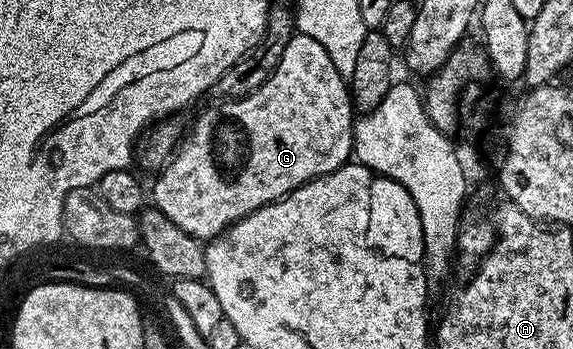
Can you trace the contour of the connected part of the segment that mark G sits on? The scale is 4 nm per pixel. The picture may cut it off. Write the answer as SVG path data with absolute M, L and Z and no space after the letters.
M293 33L282 60L254 93L221 101L221 106L212 106L197 116L192 131L187 131L163 170L155 175L156 183L150 186L151 205L170 216L182 232L211 240L239 218L345 165L354 154L354 103L340 68L318 40L308 34Z

